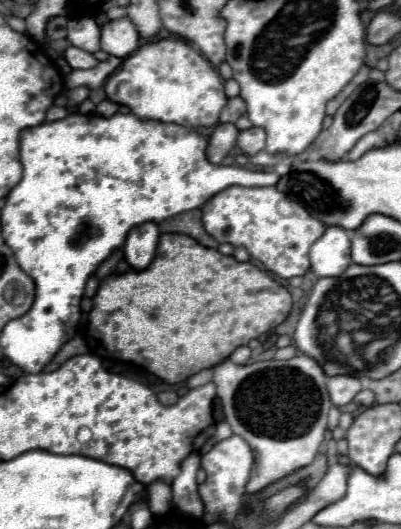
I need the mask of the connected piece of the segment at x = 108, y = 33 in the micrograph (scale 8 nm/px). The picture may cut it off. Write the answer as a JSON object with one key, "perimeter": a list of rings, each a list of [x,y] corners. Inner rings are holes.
{"perimeter":[[[128,18],[110,20],[108,24],[104,24],[104,28],[102,28],[102,50],[108,52],[110,56],[124,60],[130,54],[134,54],[138,46],[140,46],[138,32],[134,30],[134,26],[130,26]]]}

